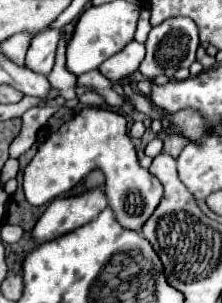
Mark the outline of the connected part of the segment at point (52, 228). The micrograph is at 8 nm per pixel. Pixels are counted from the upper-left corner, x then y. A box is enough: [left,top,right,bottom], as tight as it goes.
[32,188,108,244]

